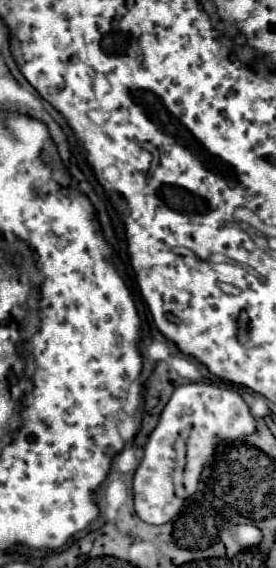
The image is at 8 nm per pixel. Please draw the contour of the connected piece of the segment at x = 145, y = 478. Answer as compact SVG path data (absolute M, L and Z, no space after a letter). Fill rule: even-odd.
M189 382L175 388L171 394L167 406L161 412L159 424L149 436L149 442L145 446L143 460L135 472L133 478L133 492L135 492L135 510L141 520L149 524L165 524L172 521L180 514L183 506L183 498L175 494L173 484L173 470L175 470L175 442L183 430L189 430L187 444L187 464L185 464L185 476L183 486L187 496L195 494L197 490L197 476L201 474L203 466L215 458L215 448L225 442L241 440L243 436L257 434L259 424L251 416L251 410L243 396L237 390L221 388L215 384L203 384L203 382ZM191 432L197 432L197 440L193 440Z

